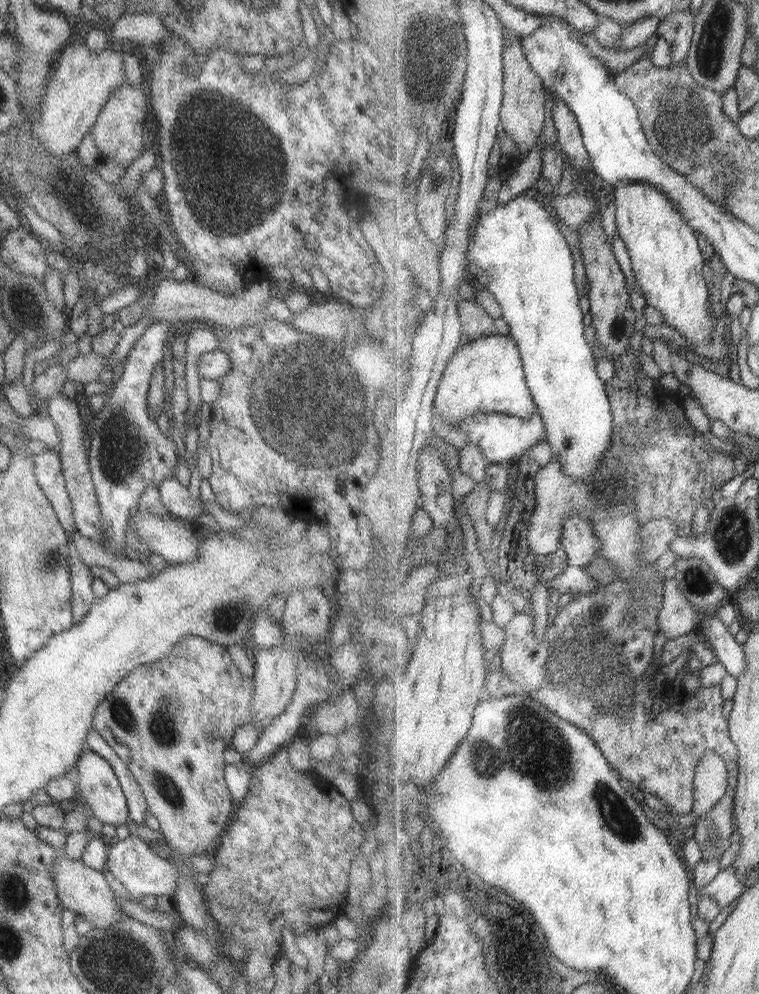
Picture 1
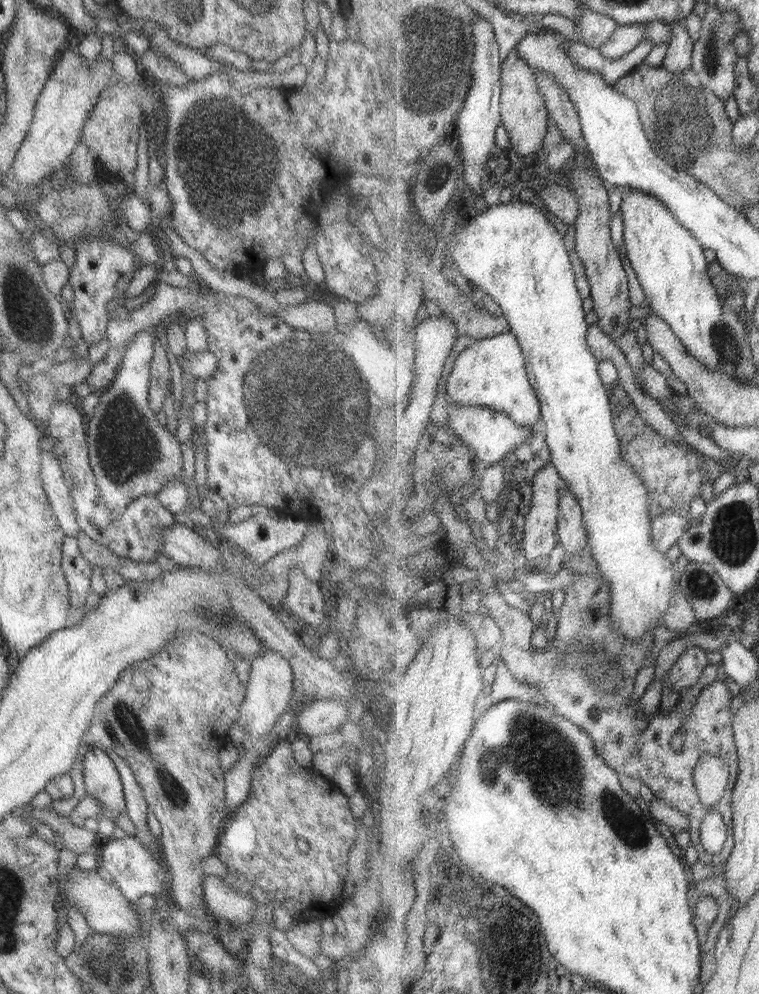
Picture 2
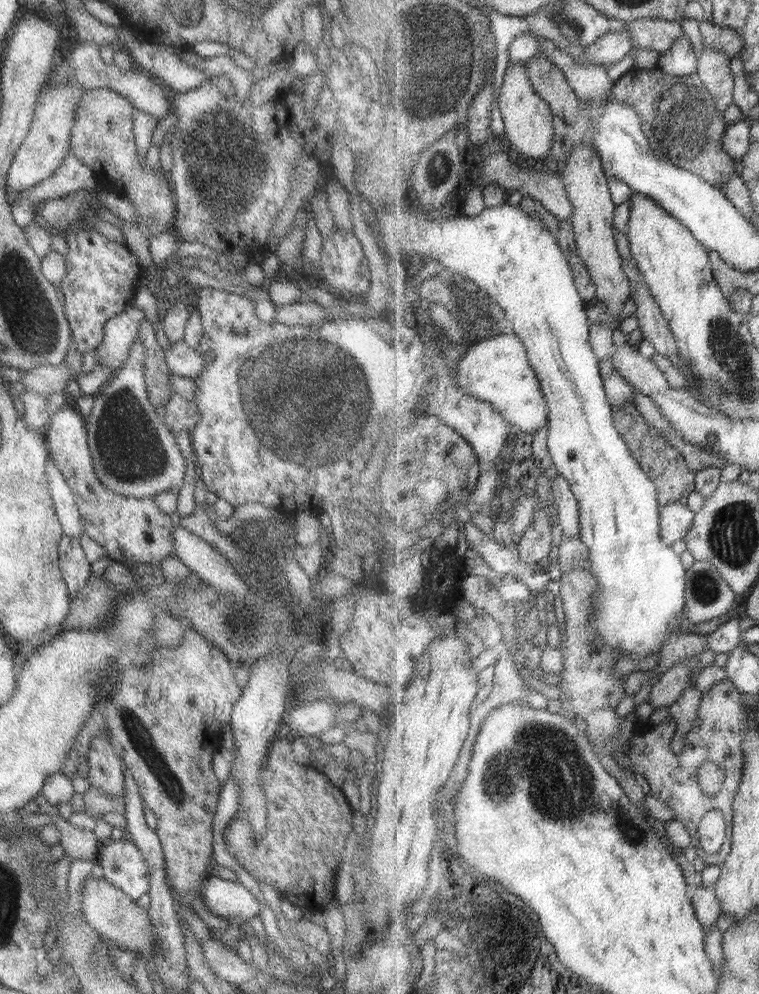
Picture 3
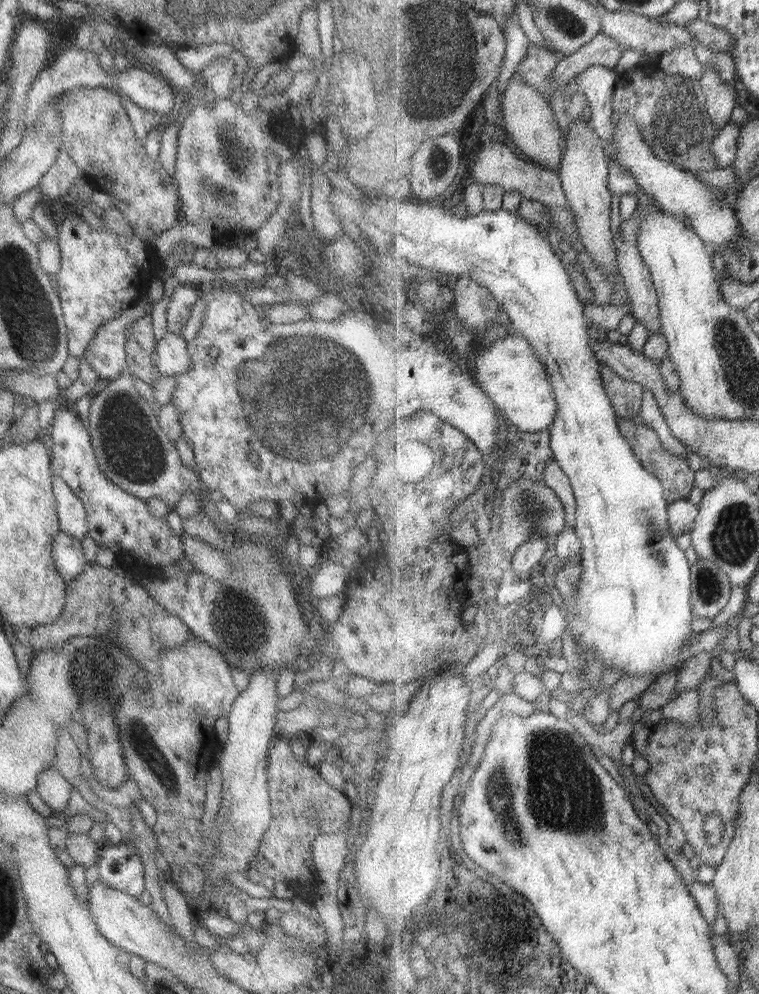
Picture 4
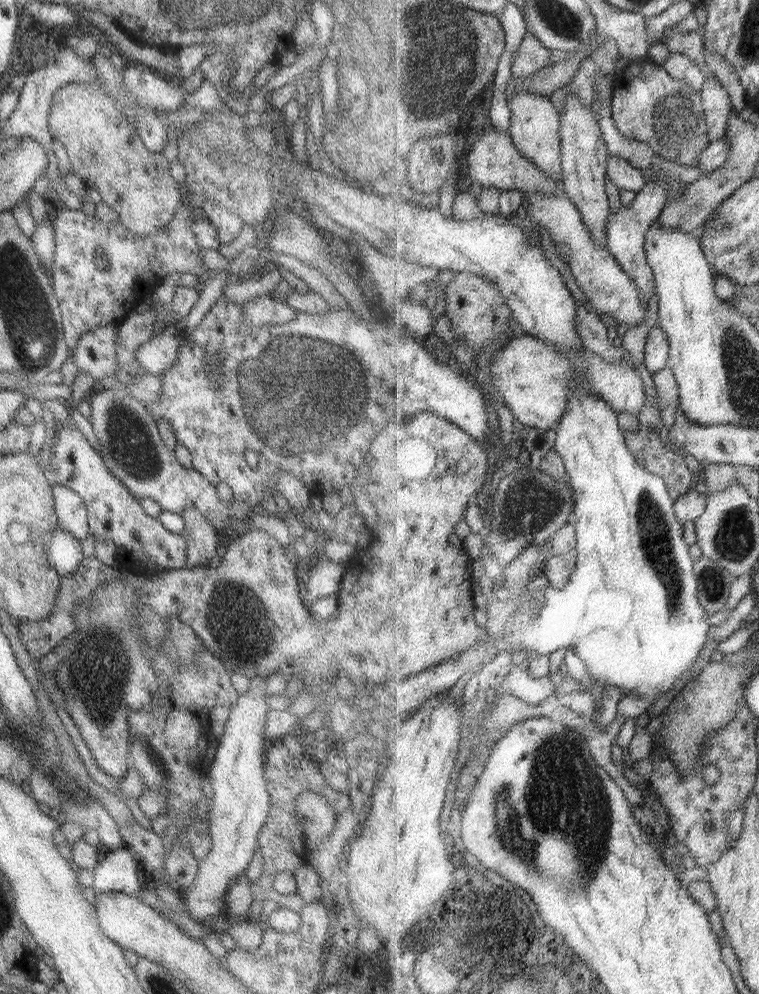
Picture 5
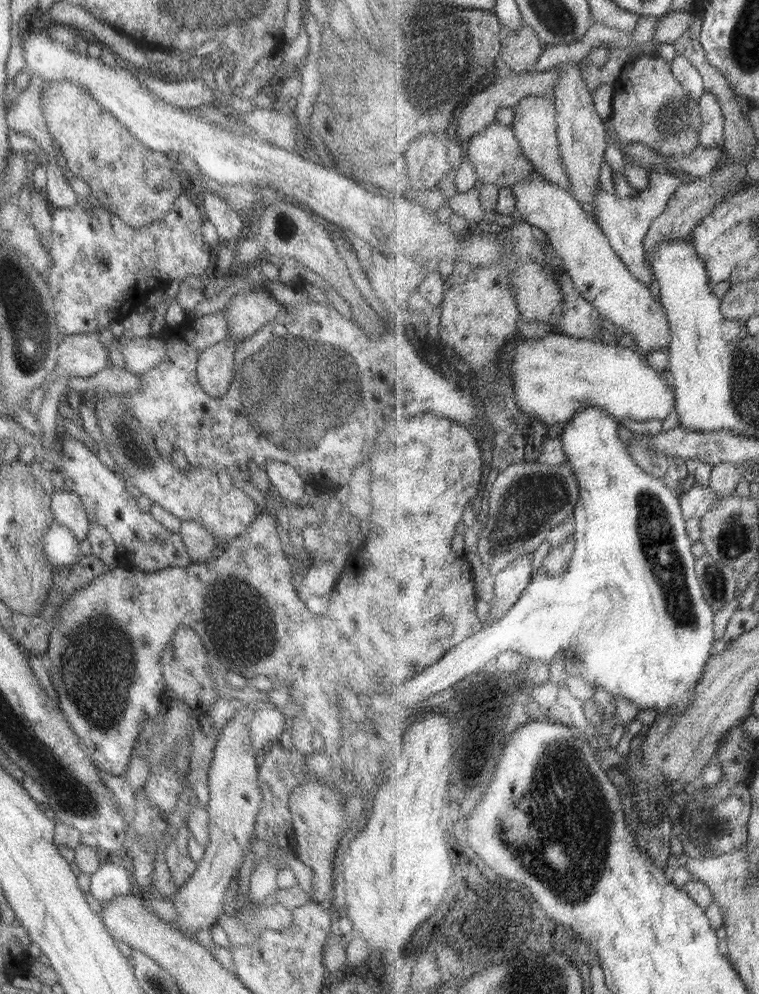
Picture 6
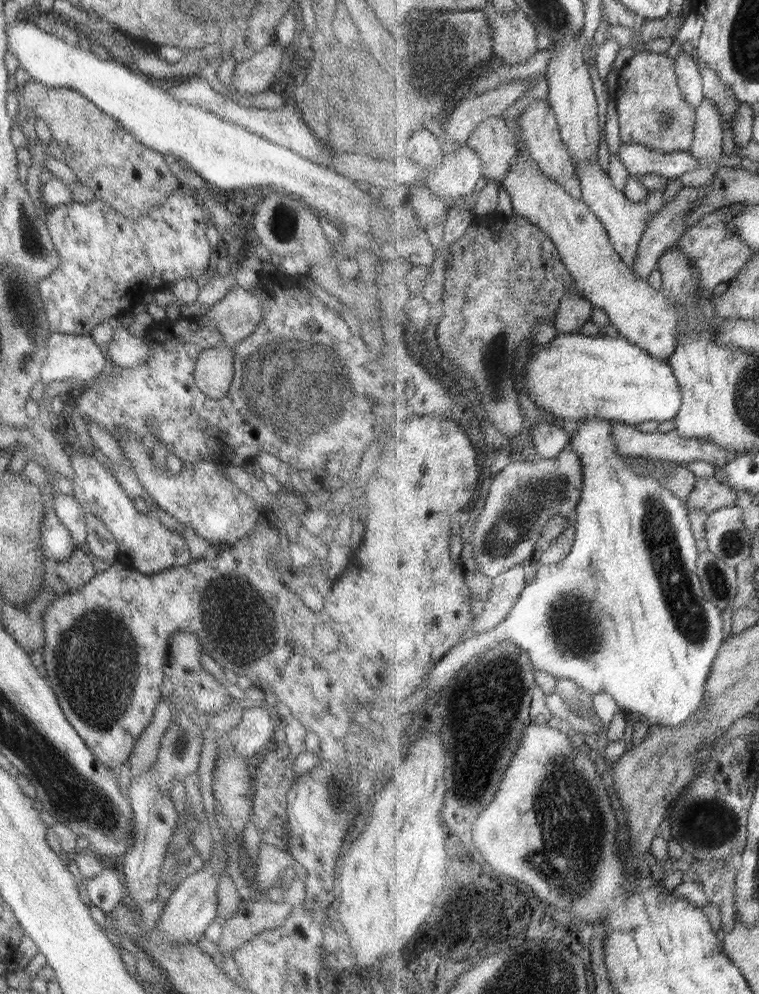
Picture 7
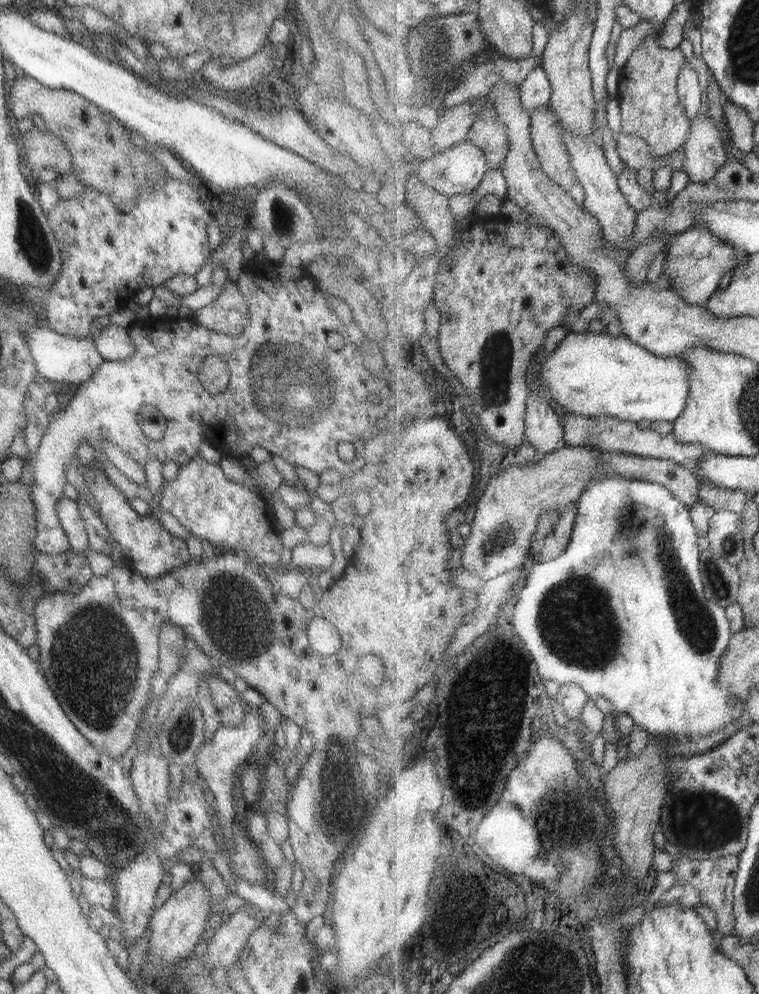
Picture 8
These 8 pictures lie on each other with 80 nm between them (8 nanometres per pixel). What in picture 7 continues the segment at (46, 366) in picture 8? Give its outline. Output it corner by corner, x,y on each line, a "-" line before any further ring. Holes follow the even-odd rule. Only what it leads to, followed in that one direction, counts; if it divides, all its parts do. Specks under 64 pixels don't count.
52,332
46,338
43,363
41,363
41,376
39,385
46,386
53,382
89,382
95,374
99,374
106,364
101,350
90,335
68,335

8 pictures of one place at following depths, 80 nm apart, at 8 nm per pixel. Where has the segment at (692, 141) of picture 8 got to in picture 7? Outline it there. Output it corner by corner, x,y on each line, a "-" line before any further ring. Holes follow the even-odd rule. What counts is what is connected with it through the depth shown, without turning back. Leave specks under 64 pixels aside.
703,99
696,108
696,138
691,151
699,160
701,168
715,164
723,153
723,118
718,105
711,99

